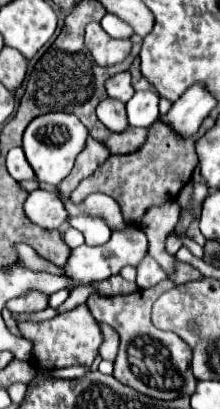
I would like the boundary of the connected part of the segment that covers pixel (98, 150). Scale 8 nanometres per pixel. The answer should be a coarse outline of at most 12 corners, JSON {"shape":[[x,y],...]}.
{"shape":[[87,139],[73,171],[57,185],[57,193],[69,199],[85,177],[109,157],[107,147]]}

